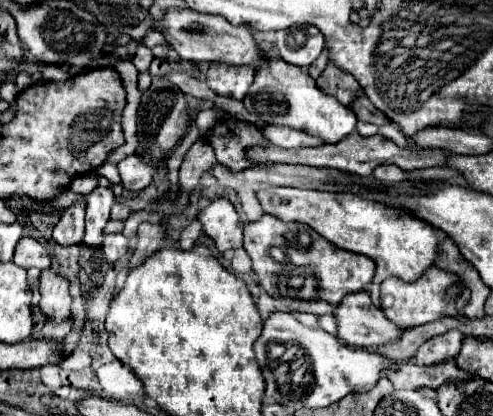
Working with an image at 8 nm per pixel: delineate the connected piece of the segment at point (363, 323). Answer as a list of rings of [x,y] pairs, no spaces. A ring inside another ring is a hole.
[[[364,290],[348,294],[336,308],[334,316],[338,320],[338,338],[366,350],[388,344],[402,332],[372,304],[370,294]]]

